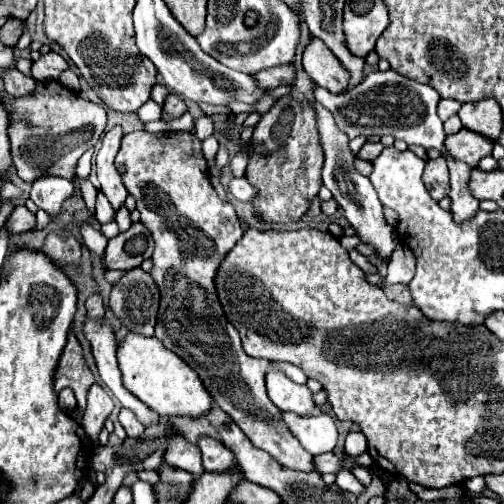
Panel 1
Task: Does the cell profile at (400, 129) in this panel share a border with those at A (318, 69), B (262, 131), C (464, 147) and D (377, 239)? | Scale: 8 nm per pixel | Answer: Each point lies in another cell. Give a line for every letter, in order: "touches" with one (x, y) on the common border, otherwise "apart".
A: touches (331, 92)
B: touches (314, 93)
C: touches (444, 146)
D: touches (333, 118)

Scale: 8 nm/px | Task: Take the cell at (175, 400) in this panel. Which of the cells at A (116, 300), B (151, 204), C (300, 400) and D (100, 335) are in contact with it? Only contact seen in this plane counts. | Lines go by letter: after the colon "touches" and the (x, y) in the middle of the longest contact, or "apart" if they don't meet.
A: touches (141, 334)
B: touches (188, 365)
C: apart
D: touches (127, 389)

